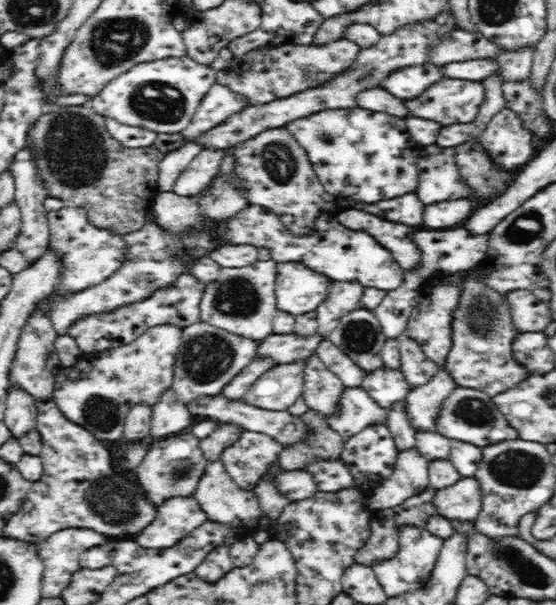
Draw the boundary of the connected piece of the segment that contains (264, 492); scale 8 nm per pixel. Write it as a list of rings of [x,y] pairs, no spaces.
[[[275,459],[266,470],[265,474],[259,479],[259,482],[254,486],[255,496],[259,501],[259,506],[263,510],[266,518],[271,518],[275,521],[279,518],[279,514],[283,512],[283,508],[290,503],[285,494],[281,493],[275,485],[275,476],[279,472],[284,472],[283,467],[279,465],[279,461]]]

